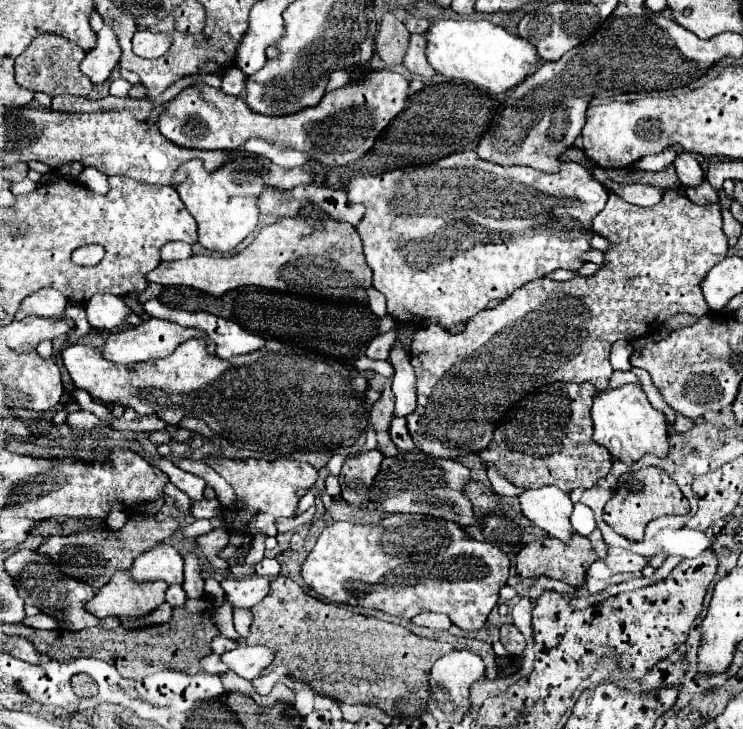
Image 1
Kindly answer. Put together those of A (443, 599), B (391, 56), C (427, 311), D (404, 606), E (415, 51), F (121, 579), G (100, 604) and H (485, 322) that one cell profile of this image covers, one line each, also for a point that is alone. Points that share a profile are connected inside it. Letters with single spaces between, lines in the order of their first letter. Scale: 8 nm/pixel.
A D
B
C
E
F G
H

